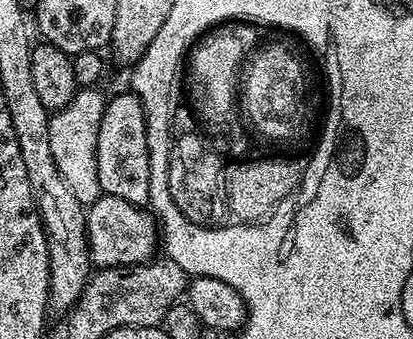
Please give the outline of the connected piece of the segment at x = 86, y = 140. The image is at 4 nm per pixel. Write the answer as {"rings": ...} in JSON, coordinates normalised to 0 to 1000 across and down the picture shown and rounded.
{"rings":[[[201,260],[153,324],[123,336],[119,366],[119,440],[128,445],[128,472],[138,484],[138,507],[157,519],[157,543],[177,563],[177,578],[196,590],[208,614],[223,608],[249,572],[237,540],[235,419],[237,378],[245,372],[254,289],[230,260]]]}

